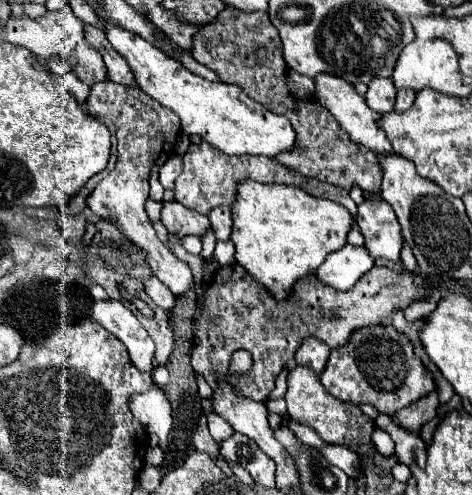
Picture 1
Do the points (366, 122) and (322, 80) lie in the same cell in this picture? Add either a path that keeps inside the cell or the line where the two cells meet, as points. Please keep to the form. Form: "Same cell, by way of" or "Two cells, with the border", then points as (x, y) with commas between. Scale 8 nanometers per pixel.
Same cell, by way of (362, 124), (343, 114)

